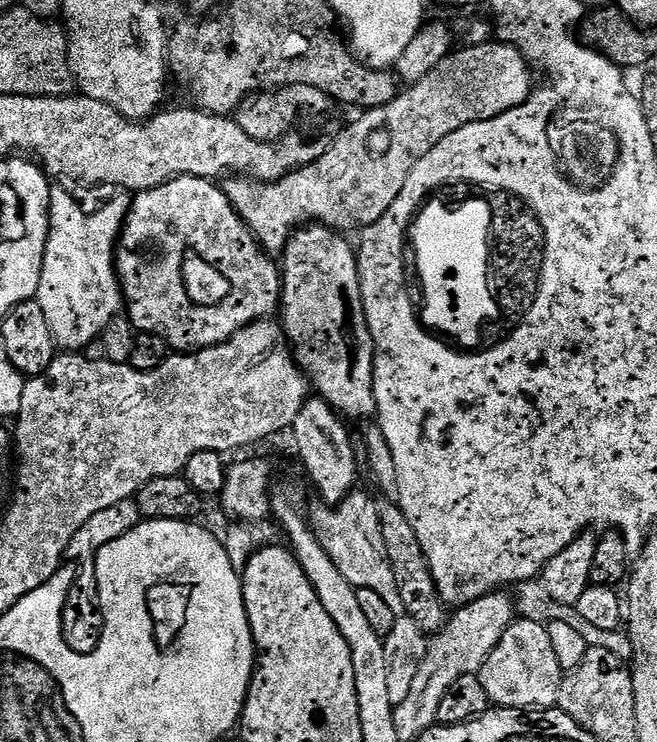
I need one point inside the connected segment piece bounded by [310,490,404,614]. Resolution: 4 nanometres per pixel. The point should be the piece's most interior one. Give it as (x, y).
(350, 532)

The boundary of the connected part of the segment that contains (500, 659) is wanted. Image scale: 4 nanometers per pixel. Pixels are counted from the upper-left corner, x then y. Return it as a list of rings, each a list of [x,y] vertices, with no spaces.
[[[523,618],[513,620],[498,646],[490,650],[490,658],[486,658],[478,675],[489,701],[497,708],[543,710],[557,707],[562,671],[543,623]]]

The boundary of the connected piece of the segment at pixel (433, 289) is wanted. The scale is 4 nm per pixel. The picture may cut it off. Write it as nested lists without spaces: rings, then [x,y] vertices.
[[[429,199],[416,214],[409,229],[410,246],[416,254],[416,266],[424,290],[423,323],[437,333],[442,332],[440,334],[445,337],[452,337],[458,344],[468,342],[470,345],[470,340],[476,338],[476,332],[484,332],[488,322],[487,314],[484,314],[488,310],[488,292],[484,290],[484,258],[480,258],[480,220],[476,220],[476,216],[480,216],[480,204],[468,204],[456,212],[448,212],[442,204]]]

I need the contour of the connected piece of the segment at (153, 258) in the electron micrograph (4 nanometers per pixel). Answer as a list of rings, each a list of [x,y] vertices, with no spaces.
[[[179,176],[176,180],[166,182],[157,188],[135,193],[128,209],[128,217],[124,219],[124,229],[116,246],[116,275],[120,277],[120,289],[124,291],[126,316],[132,321],[136,332],[158,334],[169,346],[169,349],[179,350],[187,354],[193,350],[218,346],[226,342],[238,330],[242,330],[254,320],[262,320],[273,315],[272,312],[282,304],[282,272],[271,255],[261,248],[255,234],[242,222],[242,218],[234,210],[230,198],[226,198],[223,187],[212,180],[203,180],[197,176]]]

